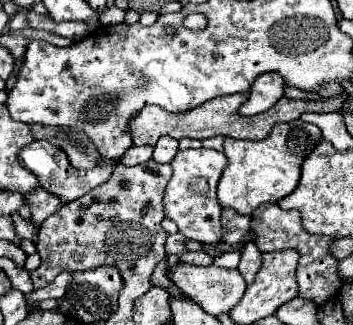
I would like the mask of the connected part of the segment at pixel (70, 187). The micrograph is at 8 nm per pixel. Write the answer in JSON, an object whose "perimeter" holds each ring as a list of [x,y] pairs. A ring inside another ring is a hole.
{"perimeter":[[[34,140],[26,148],[22,148],[18,152],[18,158],[38,178],[40,186],[44,190],[48,190],[50,194],[56,194],[58,198],[62,198],[62,202],[72,202],[76,198],[88,194],[94,186],[106,182],[110,178],[110,174],[112,174],[112,168],[114,168],[114,162],[100,160],[98,166],[94,166],[90,170],[74,170],[74,166],[70,166],[70,160],[66,158],[66,152],[58,150],[54,144],[44,142],[44,140]]]}

